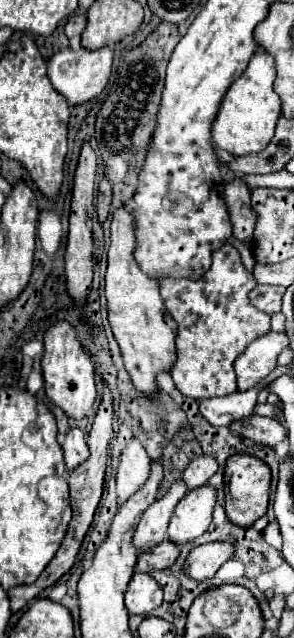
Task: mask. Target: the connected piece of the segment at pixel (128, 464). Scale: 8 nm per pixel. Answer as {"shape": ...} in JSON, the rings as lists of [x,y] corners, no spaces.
{"shape":[[[131,438],[123,452],[119,454],[117,464],[117,496],[119,504],[137,492],[149,476],[149,456],[137,438]]]}

